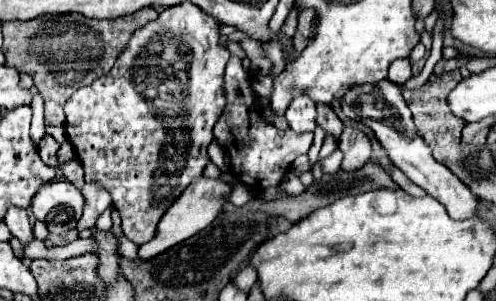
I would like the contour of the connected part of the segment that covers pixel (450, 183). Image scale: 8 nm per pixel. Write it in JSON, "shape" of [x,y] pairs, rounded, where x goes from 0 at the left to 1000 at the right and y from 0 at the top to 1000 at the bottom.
{"shape":[[[845,249],[833,256],[829,269],[821,269],[817,282],[796,282],[784,262],[760,269],[752,282],[716,282],[716,296],[704,296],[688,322],[688,362],[692,362],[700,395],[712,395],[712,402],[740,415],[756,442],[768,488],[780,502],[780,522],[788,528],[788,542],[796,555],[804,555],[837,615],[853,621],[861,635],[861,648],[889,668],[913,728],[958,721],[962,681],[966,681],[962,654],[897,548],[877,535],[865,482],[845,449],[845,435],[833,409],[833,382],[829,382],[817,329],[808,316],[808,296],[845,289],[845,282],[849,282]]]}

